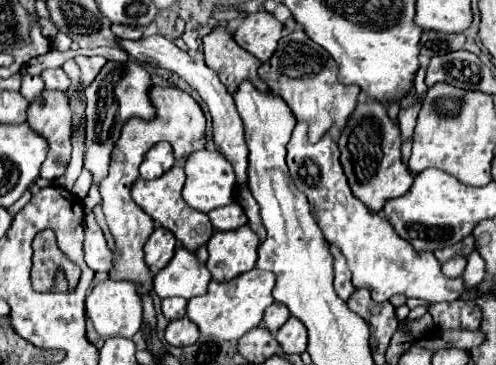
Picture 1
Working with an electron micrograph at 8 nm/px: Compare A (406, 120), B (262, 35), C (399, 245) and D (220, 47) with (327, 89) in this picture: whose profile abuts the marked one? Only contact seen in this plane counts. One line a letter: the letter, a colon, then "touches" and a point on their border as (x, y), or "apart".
A: apart
B: touches (274, 50)
C: touches (307, 132)
D: touches (262, 79)

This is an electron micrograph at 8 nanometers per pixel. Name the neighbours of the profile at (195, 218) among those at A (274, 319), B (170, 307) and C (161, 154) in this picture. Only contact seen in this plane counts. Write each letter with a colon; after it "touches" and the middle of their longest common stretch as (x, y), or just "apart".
A: apart
B: apart
C: touches (158, 176)

